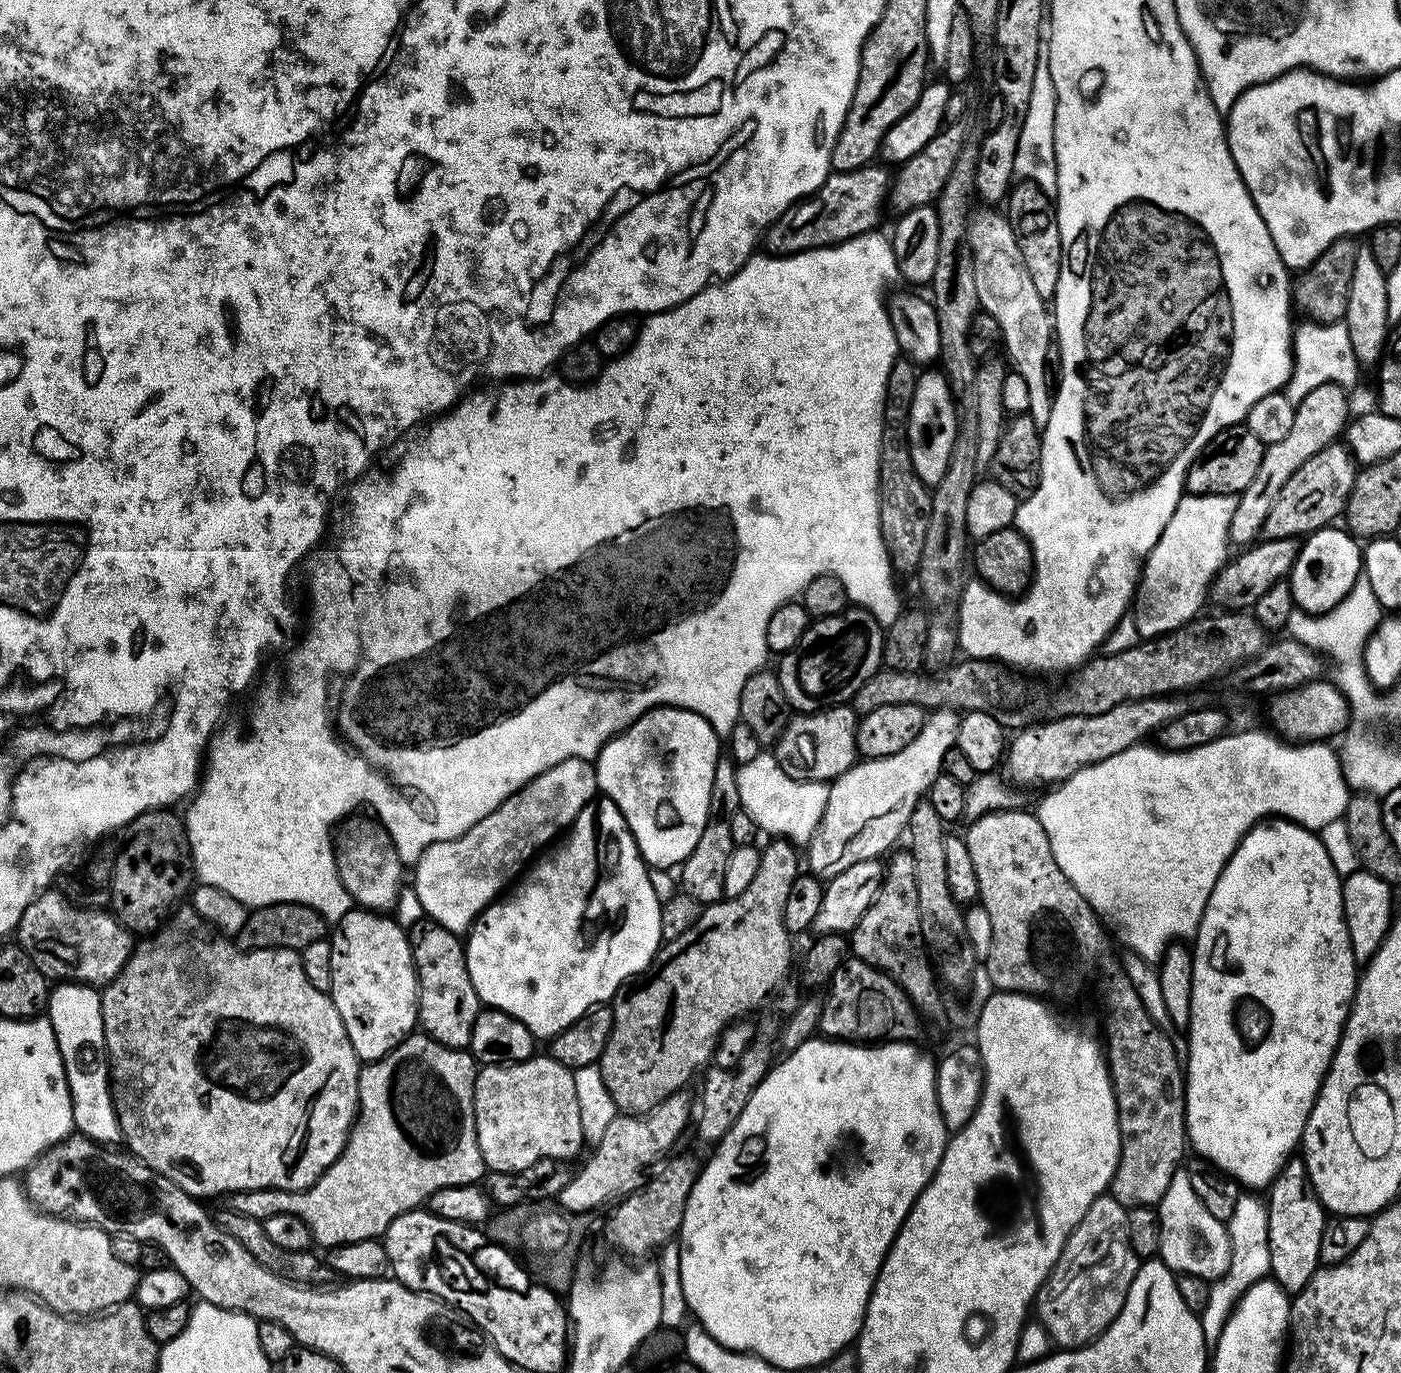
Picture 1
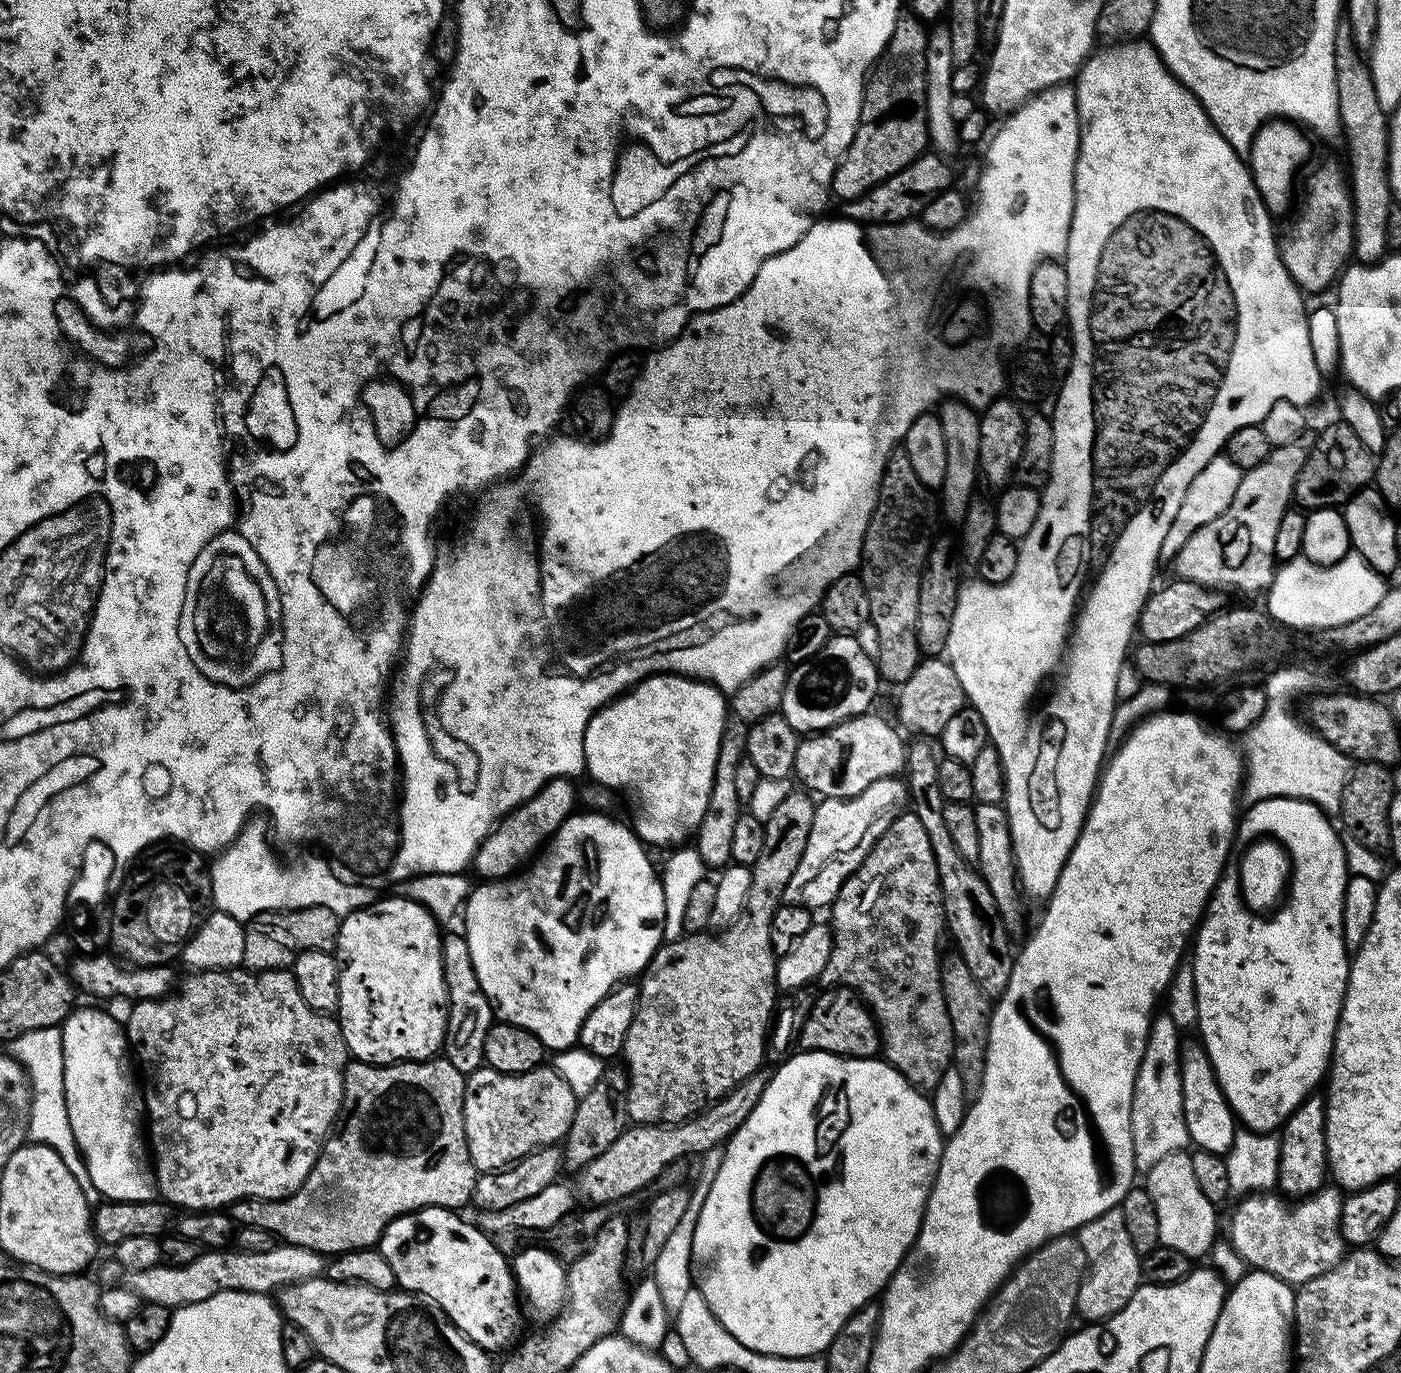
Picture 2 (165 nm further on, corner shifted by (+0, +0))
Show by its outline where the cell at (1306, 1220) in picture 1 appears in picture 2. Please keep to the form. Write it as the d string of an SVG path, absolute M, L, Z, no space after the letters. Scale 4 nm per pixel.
M1320 1094L1309 1096L1298 1106L1298 1110L1294 1110L1294 1114L1290 1114L1290 1118L1285 1120L1279 1129L1280 1157L1276 1183L1285 1197L1307 1198L1325 1187L1324 1176L1326 1178L1326 1173L1329 1171L1325 1101L1325 1097Z

